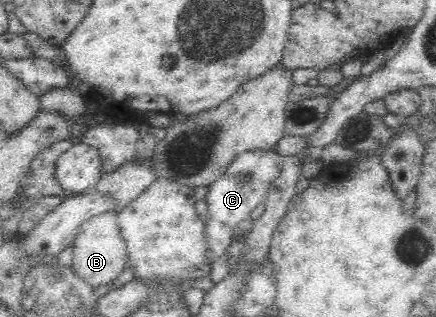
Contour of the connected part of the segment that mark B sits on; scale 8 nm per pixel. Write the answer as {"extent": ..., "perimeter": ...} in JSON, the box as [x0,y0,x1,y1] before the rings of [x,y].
{"extent":[73,210,129,289],"perimeter":[[[109,210],[85,220],[81,223],[73,243],[73,269],[85,283],[95,289],[115,281],[128,268],[129,253],[119,230],[118,214],[119,212]]]}

